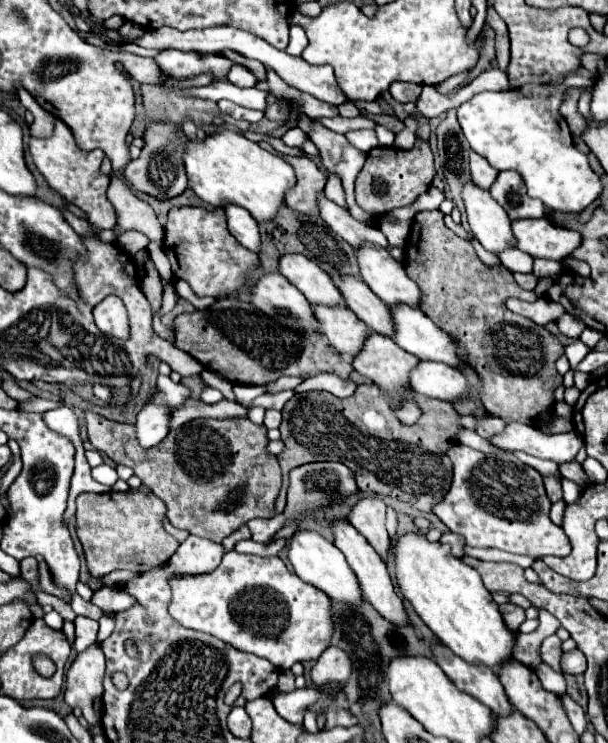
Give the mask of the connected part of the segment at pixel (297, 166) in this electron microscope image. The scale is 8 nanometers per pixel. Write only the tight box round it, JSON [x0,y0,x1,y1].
[281,155,326,215]

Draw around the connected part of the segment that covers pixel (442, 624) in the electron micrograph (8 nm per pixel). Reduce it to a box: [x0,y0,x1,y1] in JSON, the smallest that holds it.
[391,533,515,669]

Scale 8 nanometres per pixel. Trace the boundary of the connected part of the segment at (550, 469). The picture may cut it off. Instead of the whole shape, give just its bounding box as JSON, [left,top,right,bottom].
[509,451,561,477]

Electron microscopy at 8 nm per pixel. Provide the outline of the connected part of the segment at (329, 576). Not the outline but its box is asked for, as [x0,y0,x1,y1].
[287,531,361,605]

